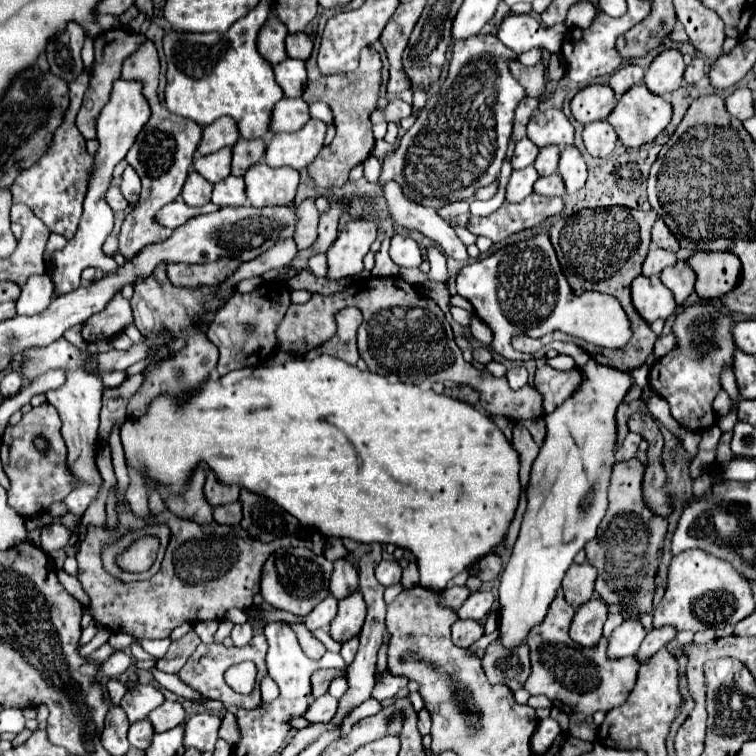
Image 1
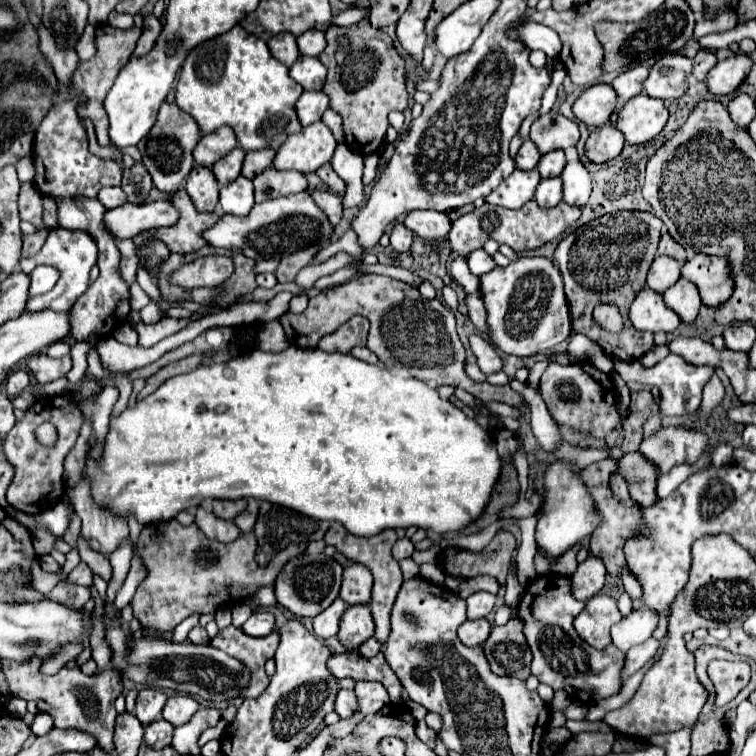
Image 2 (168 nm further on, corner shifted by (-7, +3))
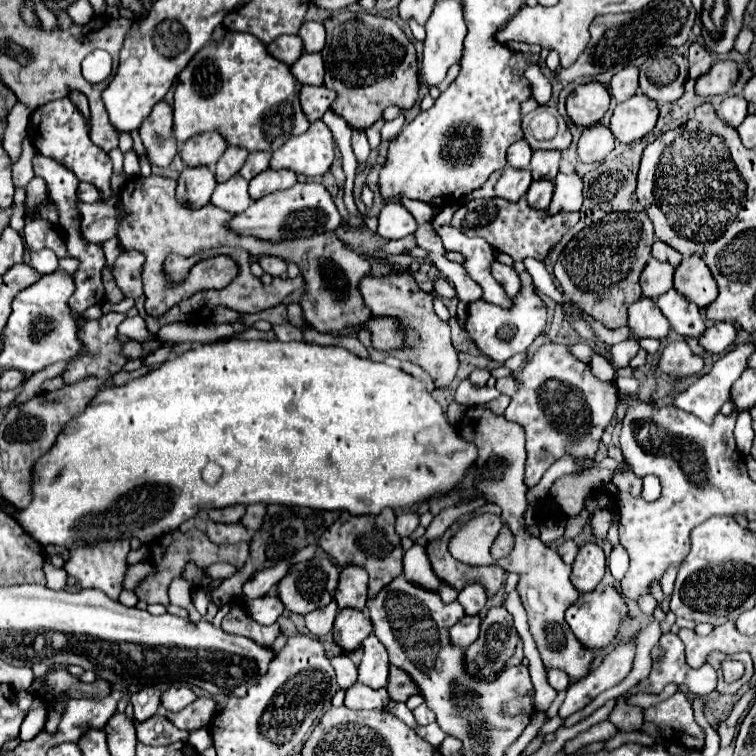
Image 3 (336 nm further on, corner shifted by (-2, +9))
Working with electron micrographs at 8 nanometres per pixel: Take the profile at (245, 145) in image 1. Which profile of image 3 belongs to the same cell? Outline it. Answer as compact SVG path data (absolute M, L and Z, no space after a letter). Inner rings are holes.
M251 152L239 174L245 180L251 180L253 176L257 176L259 172L263 172L263 170L269 168L269 158L271 158L271 154L267 154L267 152Z

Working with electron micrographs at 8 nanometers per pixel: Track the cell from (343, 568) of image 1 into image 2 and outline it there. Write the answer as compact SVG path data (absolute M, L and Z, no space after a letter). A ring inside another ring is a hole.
M362 564L348 566L344 570L340 598L348 606L368 604L370 602L370 592L372 592L372 574L368 572L368 568L364 568Z

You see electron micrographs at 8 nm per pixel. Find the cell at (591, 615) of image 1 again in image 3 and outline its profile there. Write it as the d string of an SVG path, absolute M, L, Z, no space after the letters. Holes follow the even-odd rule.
M597 584L597 588L593 592L581 594L579 600L565 612L565 620L571 626L577 640L583 646L595 648L595 650L603 648L605 644L611 644L617 638L619 622L625 620L625 616L627 616L627 606L623 602L623 596L619 594L617 588L605 586L605 584Z

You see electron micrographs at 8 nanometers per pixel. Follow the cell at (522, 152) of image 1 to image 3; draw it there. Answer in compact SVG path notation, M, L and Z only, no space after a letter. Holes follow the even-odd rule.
M517 140L509 150L507 150L507 162L513 168L529 168L529 160L531 160L531 146L525 140Z

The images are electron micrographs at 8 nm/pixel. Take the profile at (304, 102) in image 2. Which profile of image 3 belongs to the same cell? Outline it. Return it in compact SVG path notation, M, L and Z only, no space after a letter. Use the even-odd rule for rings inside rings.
M301 86L299 100L307 120L315 122L329 110L331 102L335 100L335 92L325 86Z

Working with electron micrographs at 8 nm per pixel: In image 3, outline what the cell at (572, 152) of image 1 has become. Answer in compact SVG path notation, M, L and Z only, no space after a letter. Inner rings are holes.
M559 172L555 178L555 194L553 194L553 202L549 206L549 214L561 212L561 210L573 212L573 210L579 210L581 204L583 204L583 182L577 176L577 172Z

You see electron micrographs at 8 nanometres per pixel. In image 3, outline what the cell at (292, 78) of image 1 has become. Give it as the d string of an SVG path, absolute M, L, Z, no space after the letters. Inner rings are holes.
M303 52L301 58L295 64L291 64L291 74L301 84L313 84L313 86L323 84L323 72L325 72L325 66L323 66L321 54Z

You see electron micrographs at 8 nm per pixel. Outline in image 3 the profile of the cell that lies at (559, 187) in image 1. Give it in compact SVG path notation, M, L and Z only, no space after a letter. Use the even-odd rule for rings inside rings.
M533 180L527 190L527 202L537 210L549 208L551 196L553 196L553 182L551 180Z

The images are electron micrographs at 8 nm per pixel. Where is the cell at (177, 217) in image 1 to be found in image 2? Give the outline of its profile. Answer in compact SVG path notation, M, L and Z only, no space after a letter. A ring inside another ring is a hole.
M156 200L140 206L126 202L124 206L106 210L104 214L104 226L118 240L134 238L144 230L176 224L176 220L178 220L178 210L168 200Z

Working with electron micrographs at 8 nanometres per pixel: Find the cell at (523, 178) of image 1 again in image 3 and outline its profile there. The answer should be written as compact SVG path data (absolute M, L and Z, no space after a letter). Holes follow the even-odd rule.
M507 164L503 170L497 170L495 174L491 174L487 182L479 190L471 192L467 198L473 200L473 198L499 196L509 202L517 202L527 192L531 180L533 180L531 170L519 170Z

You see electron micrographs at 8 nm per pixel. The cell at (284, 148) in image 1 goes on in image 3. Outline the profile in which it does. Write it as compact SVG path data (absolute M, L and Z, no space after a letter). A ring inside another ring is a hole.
M313 122L307 134L289 138L271 156L271 168L291 168L297 174L319 176L325 174L335 158L331 130L321 122Z

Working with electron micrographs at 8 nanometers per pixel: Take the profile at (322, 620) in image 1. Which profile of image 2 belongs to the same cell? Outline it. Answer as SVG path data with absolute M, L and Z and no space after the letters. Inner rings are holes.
M336 598L330 608L326 608L324 612L320 612L314 618L314 634L322 640L336 636L338 634L338 622L340 622L340 616L344 614L344 610L346 610L346 604L340 598Z

